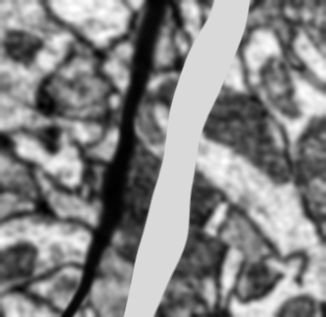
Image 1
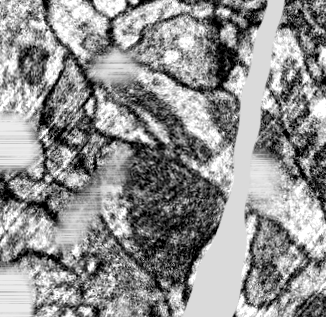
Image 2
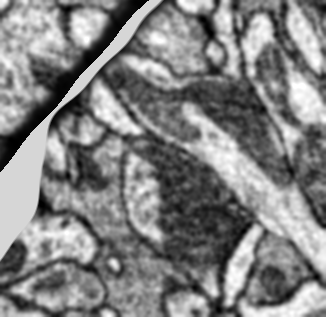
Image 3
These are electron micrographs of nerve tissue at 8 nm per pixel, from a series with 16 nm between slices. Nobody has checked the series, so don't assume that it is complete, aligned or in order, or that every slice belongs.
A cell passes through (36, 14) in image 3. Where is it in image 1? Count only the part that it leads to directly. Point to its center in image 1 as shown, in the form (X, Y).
(0, 40)

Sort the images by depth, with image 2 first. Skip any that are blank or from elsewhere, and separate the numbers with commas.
2, 1, 3

